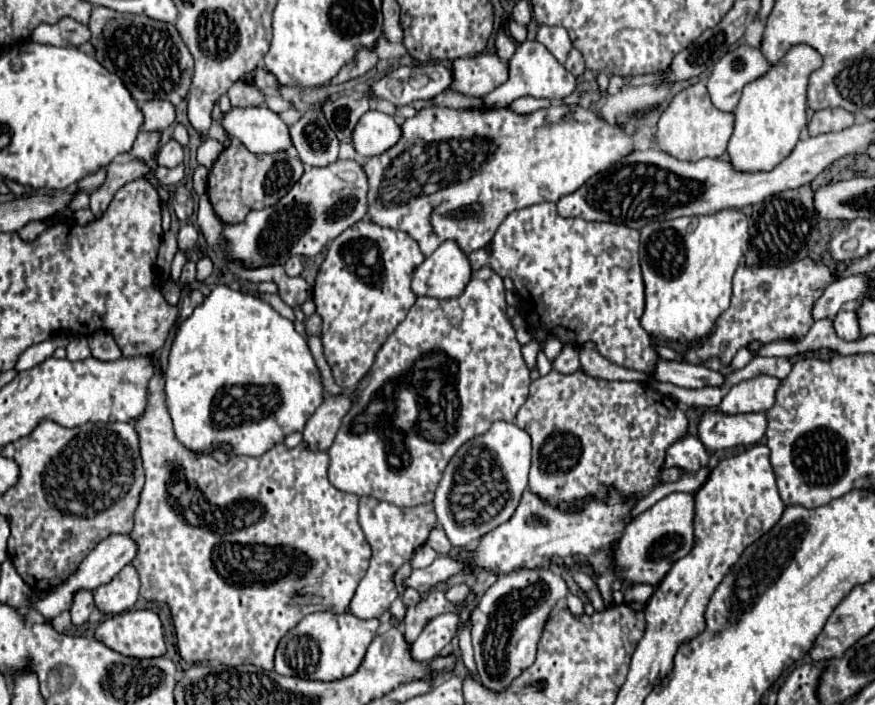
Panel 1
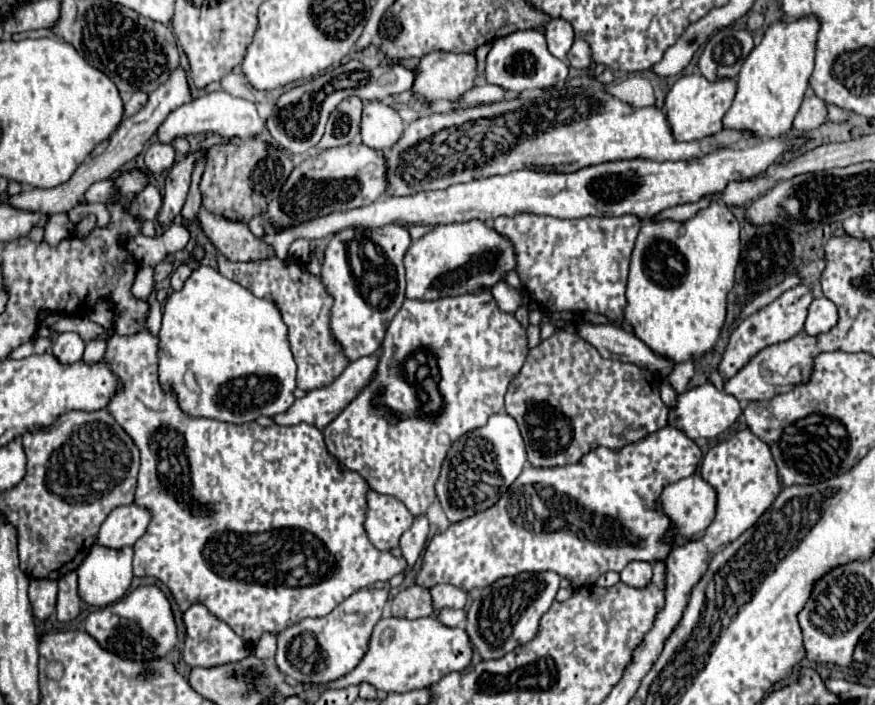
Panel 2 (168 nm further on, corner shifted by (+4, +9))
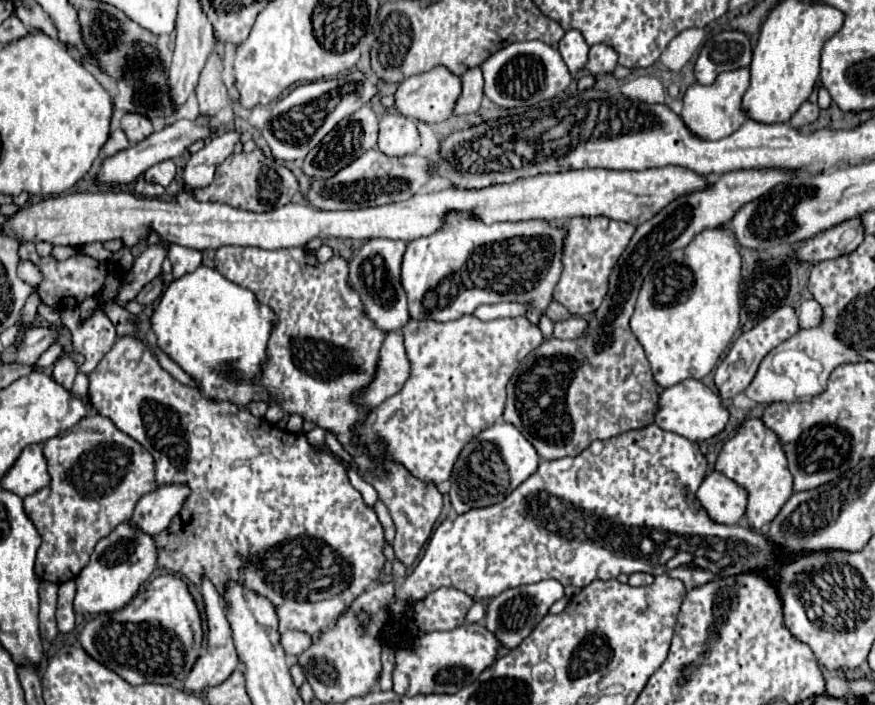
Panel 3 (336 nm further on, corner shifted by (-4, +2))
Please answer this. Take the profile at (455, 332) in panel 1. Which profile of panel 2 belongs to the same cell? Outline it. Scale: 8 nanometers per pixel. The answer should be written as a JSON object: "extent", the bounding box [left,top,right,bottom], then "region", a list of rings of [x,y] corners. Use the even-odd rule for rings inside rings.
{"extent":[324,290,528,516],"region":[[[490,290],[480,292],[478,296],[454,296],[454,298],[442,298],[442,300],[434,300],[434,302],[422,302],[422,300],[404,300],[400,312],[394,316],[394,320],[388,326],[388,332],[384,336],[382,342],[382,358],[378,364],[378,372],[374,374],[374,380],[324,428],[324,438],[326,438],[326,446],[330,450],[330,454],[348,470],[358,472],[360,476],[364,476],[364,480],[370,484],[372,490],[380,492],[380,494],[390,494],[398,500],[402,500],[406,504],[406,508],[418,516],[418,514],[426,514],[428,506],[432,504],[432,500],[436,498],[436,490],[434,484],[440,476],[440,466],[450,450],[450,446],[454,444],[454,440],[458,440],[460,436],[464,436],[466,432],[480,428],[486,424],[490,414],[502,412],[504,410],[504,394],[506,388],[510,384],[510,380],[514,378],[514,374],[518,374],[518,368],[522,368],[524,360],[526,360],[526,352],[528,352],[528,338],[526,338],[526,328],[514,318],[514,314],[506,314],[502,310],[498,310],[496,302],[490,296]]]}

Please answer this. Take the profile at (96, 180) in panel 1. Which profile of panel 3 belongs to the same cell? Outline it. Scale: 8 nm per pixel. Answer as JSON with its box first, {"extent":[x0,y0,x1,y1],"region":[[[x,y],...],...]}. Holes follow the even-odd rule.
{"extent":[102,129,130,157],"region":[[[116,129],[116,131],[110,133],[108,143],[102,147],[102,155],[104,155],[104,157],[110,157],[110,155],[116,155],[118,151],[124,151],[126,147],[130,147],[128,137],[124,135],[122,129]]]}

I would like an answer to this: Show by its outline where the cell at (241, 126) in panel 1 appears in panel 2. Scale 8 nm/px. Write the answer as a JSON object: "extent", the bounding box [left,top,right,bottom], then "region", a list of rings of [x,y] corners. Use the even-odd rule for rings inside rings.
{"extent":[156,92,264,144],"region":[[[210,92],[172,110],[168,118],[158,126],[156,138],[162,144],[172,144],[176,138],[186,138],[190,134],[222,134],[228,138],[252,138],[264,130],[264,120],[258,116],[254,102],[234,98],[226,92]]]}

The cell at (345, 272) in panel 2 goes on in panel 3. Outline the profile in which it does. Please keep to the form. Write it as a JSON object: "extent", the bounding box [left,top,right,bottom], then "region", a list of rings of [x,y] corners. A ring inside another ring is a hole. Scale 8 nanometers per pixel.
{"extent":[348,239,410,331],"region":[[[368,239],[360,251],[348,261],[350,263],[350,285],[354,291],[360,293],[360,299],[364,303],[366,317],[374,321],[374,325],[384,331],[400,331],[404,323],[410,319],[408,305],[406,305],[406,293],[402,291],[400,281],[400,267],[402,267],[402,255],[406,253],[406,243],[402,241],[390,241],[390,239]]]}

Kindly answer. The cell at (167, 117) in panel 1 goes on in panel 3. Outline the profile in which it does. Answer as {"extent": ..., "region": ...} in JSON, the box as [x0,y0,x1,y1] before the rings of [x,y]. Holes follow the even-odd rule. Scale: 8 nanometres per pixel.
{"extent":[120,113,154,143],"region":[[[126,113],[120,121],[122,131],[126,133],[126,137],[130,139],[130,143],[138,143],[142,139],[146,139],[148,135],[154,133],[150,119],[146,119],[146,115],[130,115]]]}

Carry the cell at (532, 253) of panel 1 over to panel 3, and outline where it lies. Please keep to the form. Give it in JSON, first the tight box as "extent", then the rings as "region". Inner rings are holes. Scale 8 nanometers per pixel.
{"extent":[554,217,636,317],"region":[[[574,217],[564,223],[564,229],[566,239],[562,245],[562,275],[554,287],[554,301],[562,303],[572,315],[590,317],[598,309],[598,303],[606,297],[610,271],[614,271],[614,263],[618,263],[618,255],[622,255],[626,243],[630,243],[636,227],[606,217]]]}

